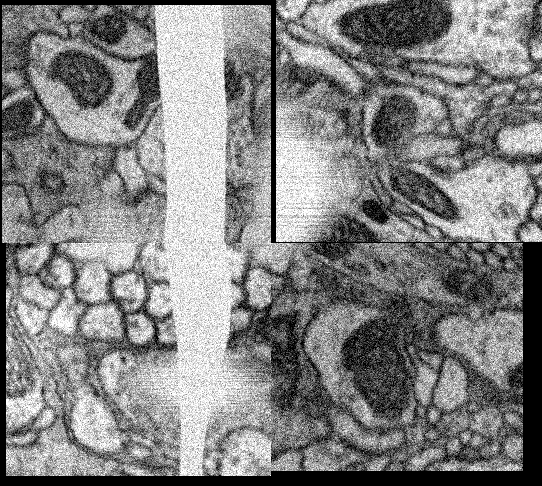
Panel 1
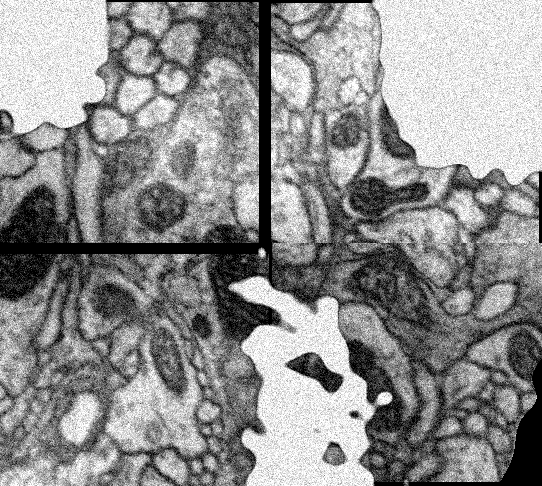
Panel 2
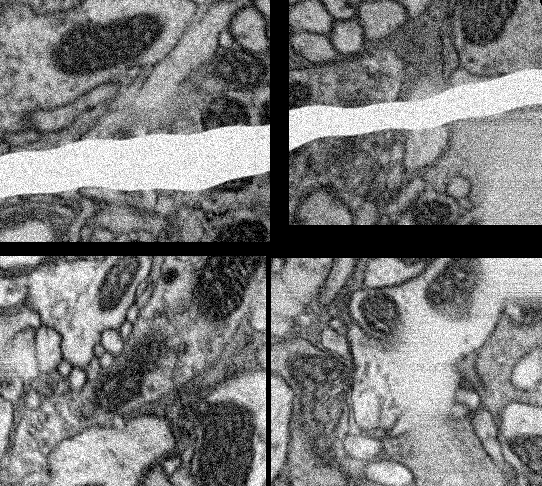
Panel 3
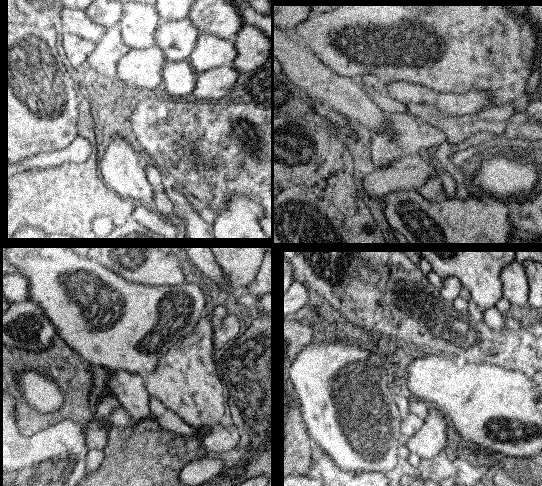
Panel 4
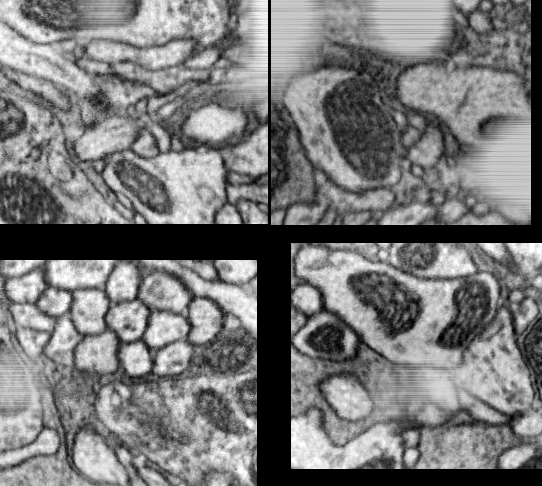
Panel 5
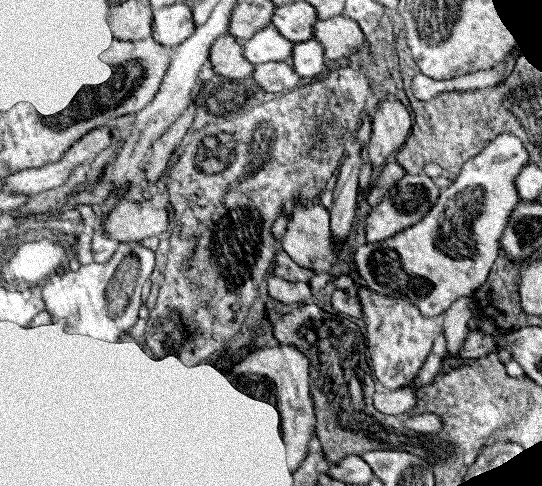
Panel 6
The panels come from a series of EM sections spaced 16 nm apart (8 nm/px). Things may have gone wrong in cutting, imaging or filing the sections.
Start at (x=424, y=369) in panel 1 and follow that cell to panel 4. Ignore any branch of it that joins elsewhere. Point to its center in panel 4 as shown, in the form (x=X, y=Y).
(x=410, y=423)

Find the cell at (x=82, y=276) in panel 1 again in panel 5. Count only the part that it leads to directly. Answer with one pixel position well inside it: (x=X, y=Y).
(x=87, y=314)

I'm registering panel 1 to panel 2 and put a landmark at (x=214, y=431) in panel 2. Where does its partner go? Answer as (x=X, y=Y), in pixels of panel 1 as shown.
(x=461, y=251)

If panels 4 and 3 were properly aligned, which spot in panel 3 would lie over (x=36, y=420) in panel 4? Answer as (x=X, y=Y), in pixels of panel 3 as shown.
(x=541, y=395)

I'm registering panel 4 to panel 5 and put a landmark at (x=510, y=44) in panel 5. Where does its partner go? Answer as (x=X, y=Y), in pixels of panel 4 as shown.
(x=523, y=347)

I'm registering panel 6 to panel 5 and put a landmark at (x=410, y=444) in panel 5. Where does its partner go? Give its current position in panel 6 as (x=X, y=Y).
(x=508, y=360)

